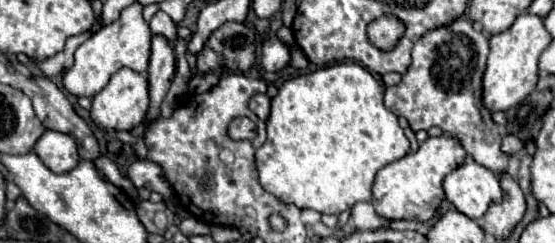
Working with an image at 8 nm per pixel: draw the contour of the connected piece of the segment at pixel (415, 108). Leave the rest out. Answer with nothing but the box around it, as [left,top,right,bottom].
[385,19,511,175]

